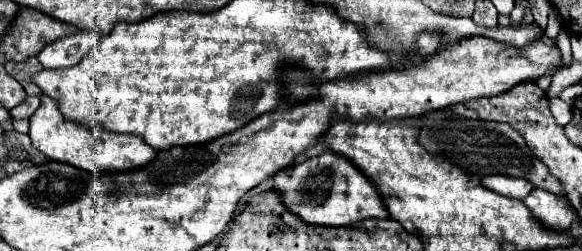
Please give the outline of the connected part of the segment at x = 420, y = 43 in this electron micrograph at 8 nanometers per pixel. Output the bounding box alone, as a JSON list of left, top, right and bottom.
[417,32,441,58]

